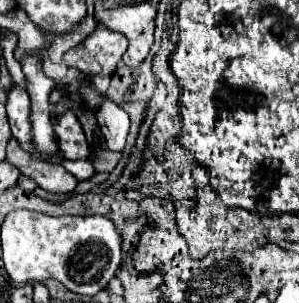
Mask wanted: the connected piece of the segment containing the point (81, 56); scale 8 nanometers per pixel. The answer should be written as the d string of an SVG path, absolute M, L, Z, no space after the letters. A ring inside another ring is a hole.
M100 26L82 44L68 50L64 62L90 78L100 74L112 76L126 48L128 40L122 34Z

